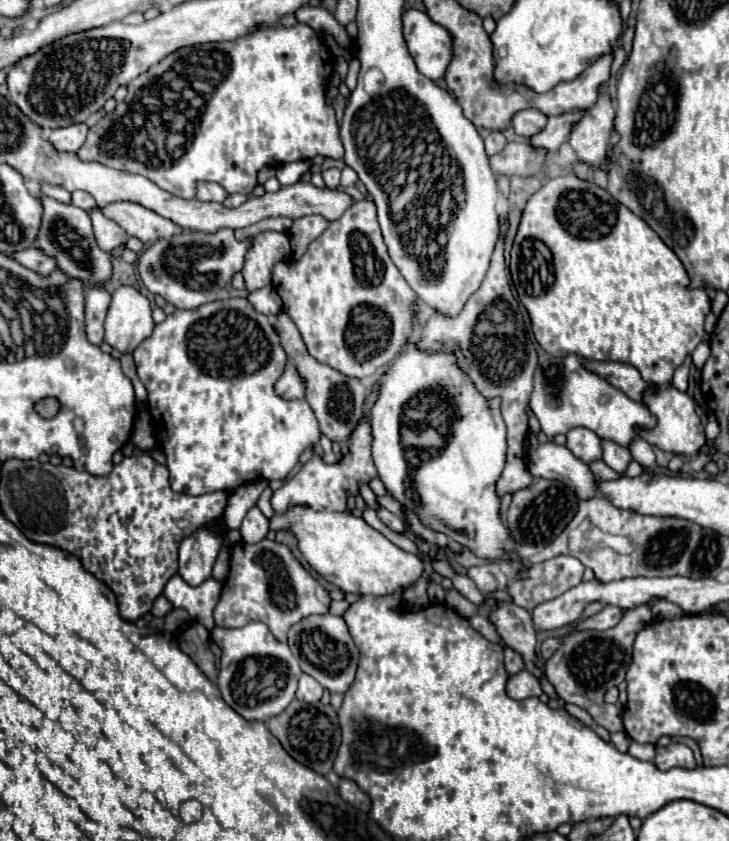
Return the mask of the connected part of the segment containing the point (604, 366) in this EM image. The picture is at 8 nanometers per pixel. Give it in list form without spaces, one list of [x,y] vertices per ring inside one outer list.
[[[584,360],[584,364],[592,372],[608,380],[612,386],[622,390],[634,402],[644,402],[644,394],[650,390],[650,384],[644,382],[644,378],[634,366],[620,362],[590,362],[590,360]]]

